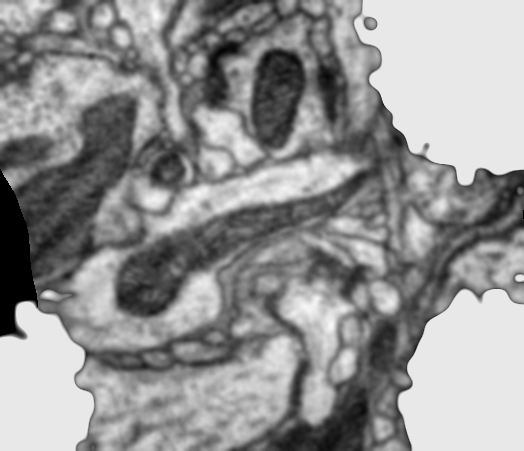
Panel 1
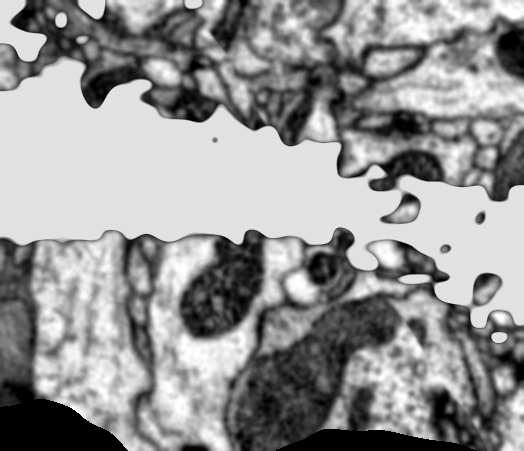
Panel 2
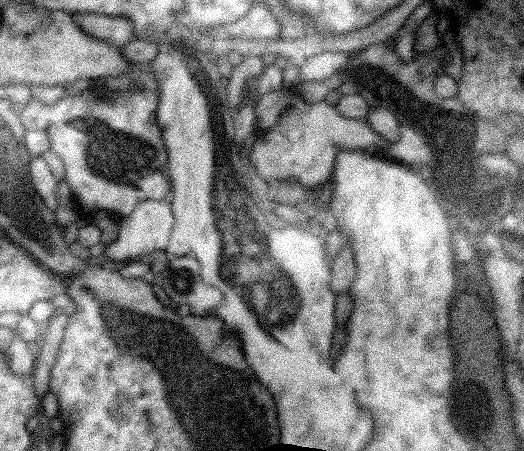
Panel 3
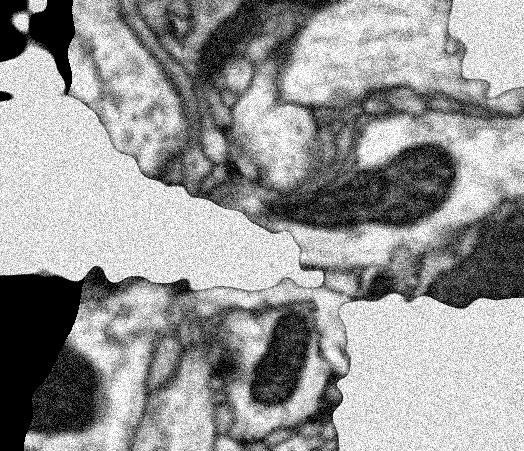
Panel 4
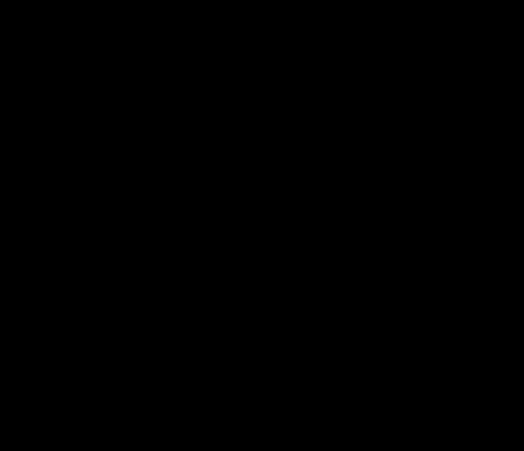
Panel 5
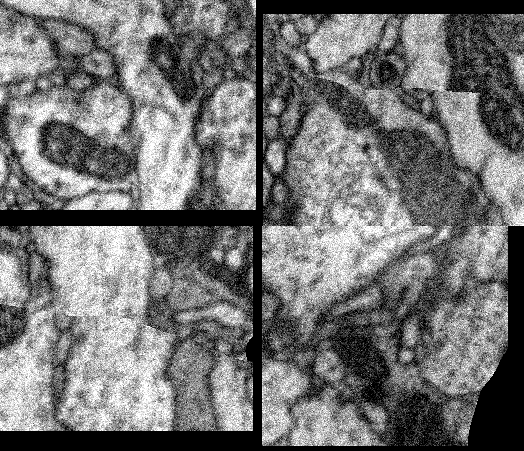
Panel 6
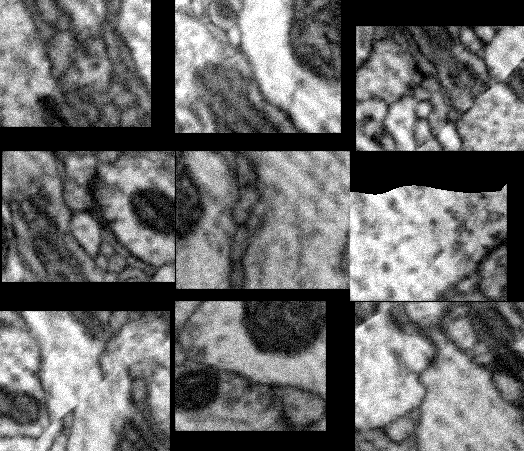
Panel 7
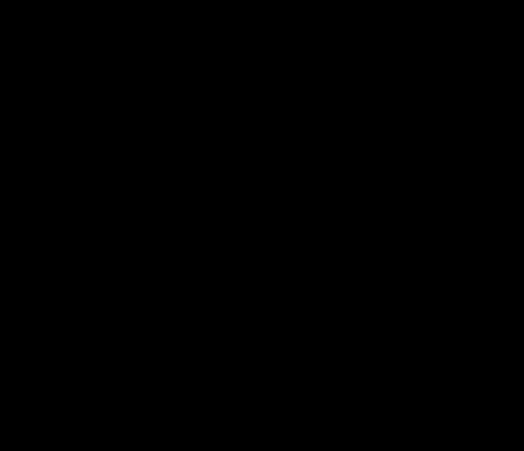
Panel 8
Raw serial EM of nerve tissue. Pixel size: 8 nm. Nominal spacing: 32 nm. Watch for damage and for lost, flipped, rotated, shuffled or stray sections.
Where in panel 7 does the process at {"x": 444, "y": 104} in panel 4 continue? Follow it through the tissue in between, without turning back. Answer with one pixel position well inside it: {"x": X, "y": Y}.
{"x": 240, "y": 240}

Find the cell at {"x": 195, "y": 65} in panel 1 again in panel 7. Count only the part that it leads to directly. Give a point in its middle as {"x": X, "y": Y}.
{"x": 486, "y": 33}

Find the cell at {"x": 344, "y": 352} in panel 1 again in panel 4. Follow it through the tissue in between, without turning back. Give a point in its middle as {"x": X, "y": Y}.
{"x": 256, "y": 50}

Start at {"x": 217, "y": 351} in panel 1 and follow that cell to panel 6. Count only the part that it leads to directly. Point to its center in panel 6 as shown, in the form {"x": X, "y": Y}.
{"x": 40, "y": 295}

